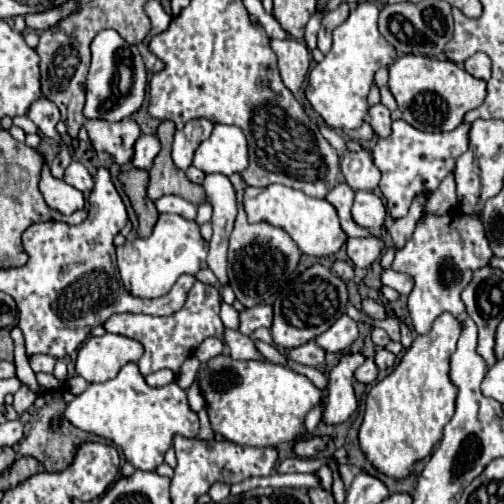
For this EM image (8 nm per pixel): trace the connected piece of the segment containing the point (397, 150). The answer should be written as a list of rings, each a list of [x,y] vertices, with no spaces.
[[[394,121],[392,133],[378,139],[376,147],[372,149],[372,159],[382,171],[380,191],[386,197],[386,209],[392,219],[404,217],[418,195],[434,191],[440,181],[454,171],[456,159],[468,149],[468,127],[468,123],[462,123],[448,133],[424,133],[404,121]]]

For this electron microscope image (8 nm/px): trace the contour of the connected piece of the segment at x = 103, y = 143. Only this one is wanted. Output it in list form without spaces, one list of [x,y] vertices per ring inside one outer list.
[[[104,119],[86,121],[90,141],[96,151],[106,151],[118,165],[126,165],[134,157],[134,143],[140,137],[140,125],[134,119],[110,123]]]

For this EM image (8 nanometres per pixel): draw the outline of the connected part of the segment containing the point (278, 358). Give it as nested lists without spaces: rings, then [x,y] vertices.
[[[254,341],[254,345],[256,345],[256,349],[260,351],[260,355],[266,359],[266,361],[272,361],[272,363],[286,363],[286,357],[284,355],[280,355],[272,345],[268,345],[268,343],[262,343],[262,341]]]

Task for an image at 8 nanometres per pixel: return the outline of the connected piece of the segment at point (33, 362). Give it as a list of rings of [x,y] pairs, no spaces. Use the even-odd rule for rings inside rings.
[[[30,355],[30,367],[32,367],[36,373],[38,373],[38,371],[52,373],[54,363],[56,363],[56,359],[54,359],[52,355]]]

